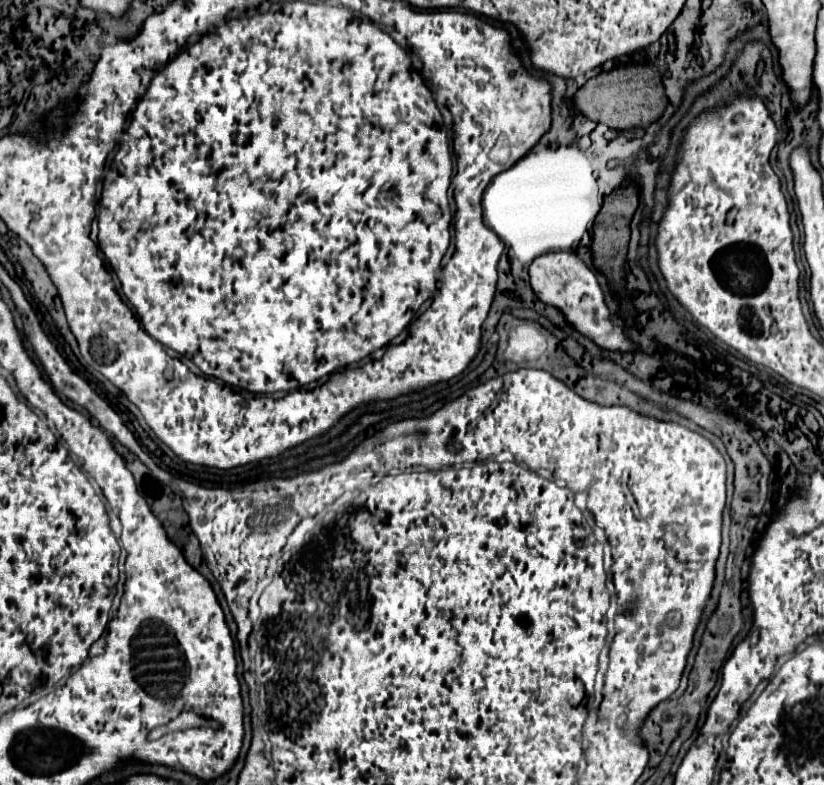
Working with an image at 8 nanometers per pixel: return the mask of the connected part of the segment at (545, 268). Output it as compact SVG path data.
M548 252L546 256L538 256L538 260L534 260L530 264L530 284L532 284L532 290L534 294L544 302L544 304L552 304L554 308L558 308L568 324L580 332L584 338L590 338L594 344L598 344L602 350L610 350L610 352L636 352L638 346L624 334L624 330L616 324L612 324L610 320L610 310L604 302L604 292L598 284L598 278L596 274L574 254L574 252Z

